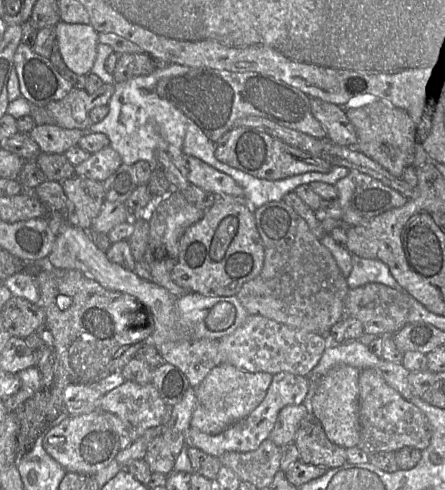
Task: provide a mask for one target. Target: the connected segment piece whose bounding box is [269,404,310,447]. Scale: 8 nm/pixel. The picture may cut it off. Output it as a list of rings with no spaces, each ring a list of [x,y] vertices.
[[[304,404],[283,407],[269,439],[278,447],[294,442],[299,424],[308,412],[310,412],[309,406]]]

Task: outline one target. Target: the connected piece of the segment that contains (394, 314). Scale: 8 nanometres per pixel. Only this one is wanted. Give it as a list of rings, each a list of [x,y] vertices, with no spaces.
[[[368,283],[349,289],[344,300],[344,316],[354,317],[363,326],[364,333],[391,337],[407,324],[409,301],[405,293],[381,283]]]

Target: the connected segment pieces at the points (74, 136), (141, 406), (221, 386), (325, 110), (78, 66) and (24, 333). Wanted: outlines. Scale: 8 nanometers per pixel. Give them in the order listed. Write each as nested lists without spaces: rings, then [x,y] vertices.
[[[43,124],[33,127],[29,135],[39,145],[42,153],[64,154],[69,148],[78,145],[84,133],[81,129]]]
[[[128,380],[103,395],[100,406],[100,410],[113,413],[121,419],[133,441],[147,429],[161,425],[168,408],[171,407],[165,404],[152,382],[139,384]]]
[[[227,363],[217,365],[194,388],[196,406],[191,418],[191,427],[207,434],[223,432],[249,415],[263,401],[272,378],[270,373],[251,373]]]
[[[311,98],[310,104],[312,114],[324,127],[329,140],[341,146],[356,146],[357,134],[346,115],[347,108],[319,98]]]
[[[60,20],[56,25],[56,39],[62,58],[68,68],[78,75],[88,75],[97,56],[98,32],[91,24],[71,24]]]
[[[12,295],[2,307],[1,320],[11,337],[25,339],[45,324],[45,315],[39,304]]]

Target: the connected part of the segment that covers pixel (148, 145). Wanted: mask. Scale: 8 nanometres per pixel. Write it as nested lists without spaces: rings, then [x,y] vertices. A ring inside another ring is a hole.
[[[170,65],[156,68],[149,75],[115,82],[115,90],[108,103],[108,114],[102,121],[91,124],[87,131],[107,135],[109,146],[120,155],[124,164],[133,165],[138,161],[146,161],[153,169],[159,168],[157,151],[167,151],[168,146],[182,149],[189,118],[169,100],[159,97],[157,83],[164,78],[184,75],[190,69],[184,65]],[[143,89],[146,89],[145,94]]]

